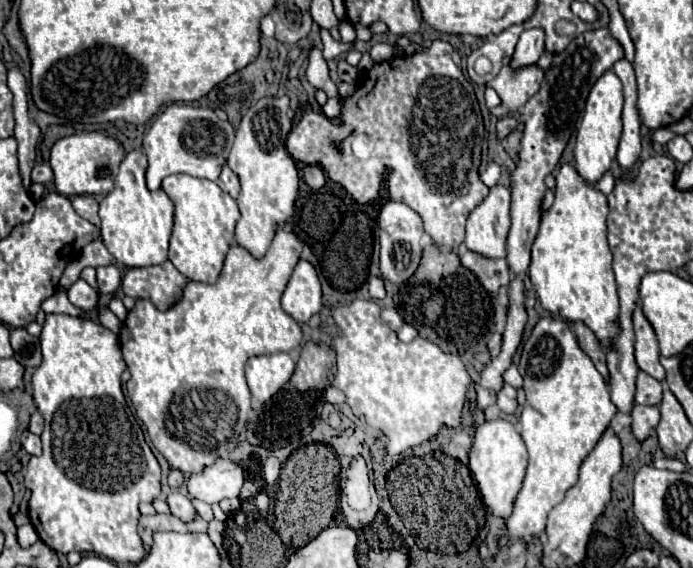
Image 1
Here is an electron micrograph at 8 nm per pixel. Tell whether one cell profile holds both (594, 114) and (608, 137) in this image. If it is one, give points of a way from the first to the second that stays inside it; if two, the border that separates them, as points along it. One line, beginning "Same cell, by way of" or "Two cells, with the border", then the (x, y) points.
Same cell, by way of (605, 124)

